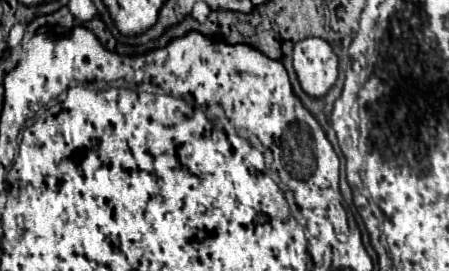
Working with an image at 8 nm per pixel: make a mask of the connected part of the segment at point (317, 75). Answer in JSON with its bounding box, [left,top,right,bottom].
[292,37,338,99]

